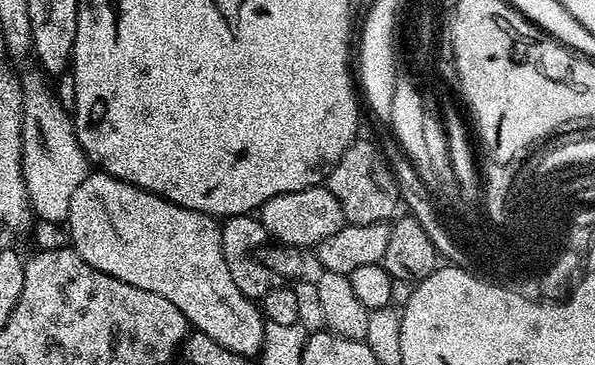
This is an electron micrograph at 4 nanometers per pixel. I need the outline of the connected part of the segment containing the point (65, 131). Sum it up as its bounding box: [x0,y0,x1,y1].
[21,68,89,223]

